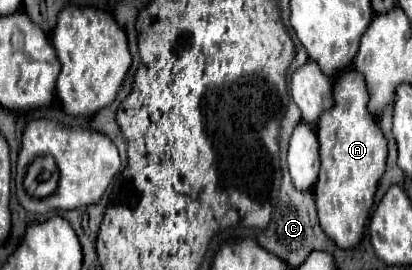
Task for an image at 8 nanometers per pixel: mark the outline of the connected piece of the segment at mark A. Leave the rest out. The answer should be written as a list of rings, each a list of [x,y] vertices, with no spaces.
[[[354,68],[344,70],[334,82],[332,96],[334,106],[328,108],[316,124],[322,166],[314,196],[322,230],[336,242],[336,246],[354,248],[362,238],[368,212],[374,204],[376,184],[384,174],[388,142],[376,118],[368,112],[368,94],[362,74]]]

